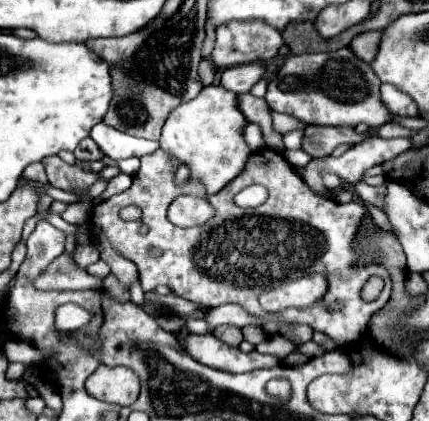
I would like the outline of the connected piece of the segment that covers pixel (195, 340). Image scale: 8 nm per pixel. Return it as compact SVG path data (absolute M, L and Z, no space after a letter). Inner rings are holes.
M188 335L186 351L196 361L228 373L248 373L254 369L270 369L282 363L274 355L262 355L258 351L242 353L238 347L226 345L214 335Z

